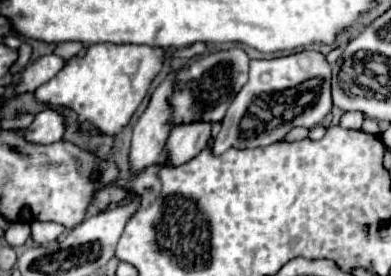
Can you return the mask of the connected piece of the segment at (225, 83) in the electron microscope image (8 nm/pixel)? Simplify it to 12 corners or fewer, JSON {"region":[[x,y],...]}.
{"region":[[240,48],[178,70],[170,126],[222,122],[248,80]]}

